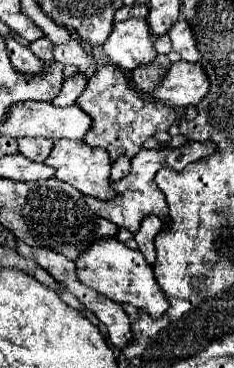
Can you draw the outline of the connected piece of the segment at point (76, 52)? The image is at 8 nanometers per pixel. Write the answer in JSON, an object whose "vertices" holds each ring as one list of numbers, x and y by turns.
{"vertices":[[70,39,64,45,54,45,54,59,60,61,62,65,76,65,78,71,84,69,84,73,88,73,88,77,94,75,98,63,82,49,80,41]]}

